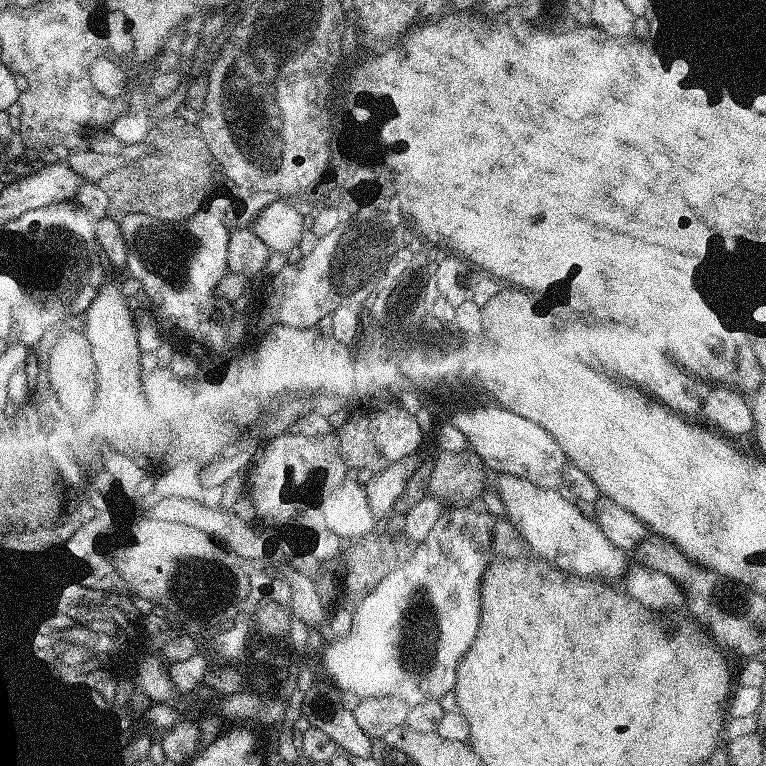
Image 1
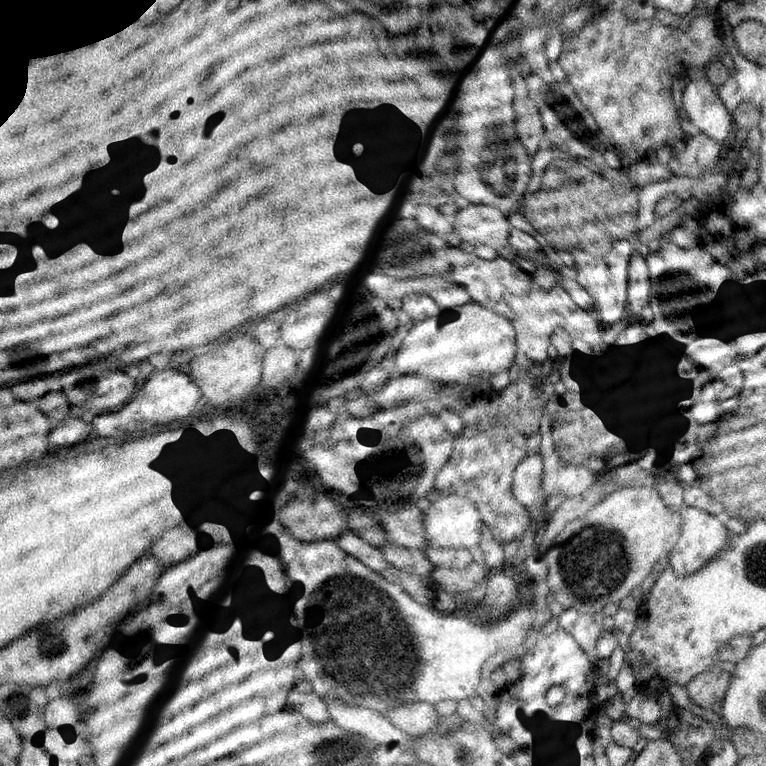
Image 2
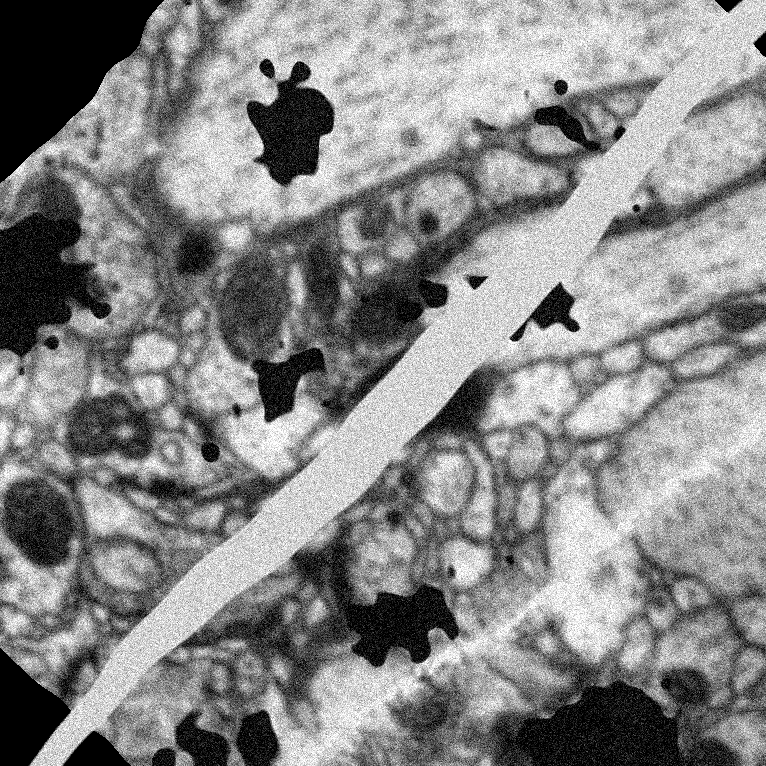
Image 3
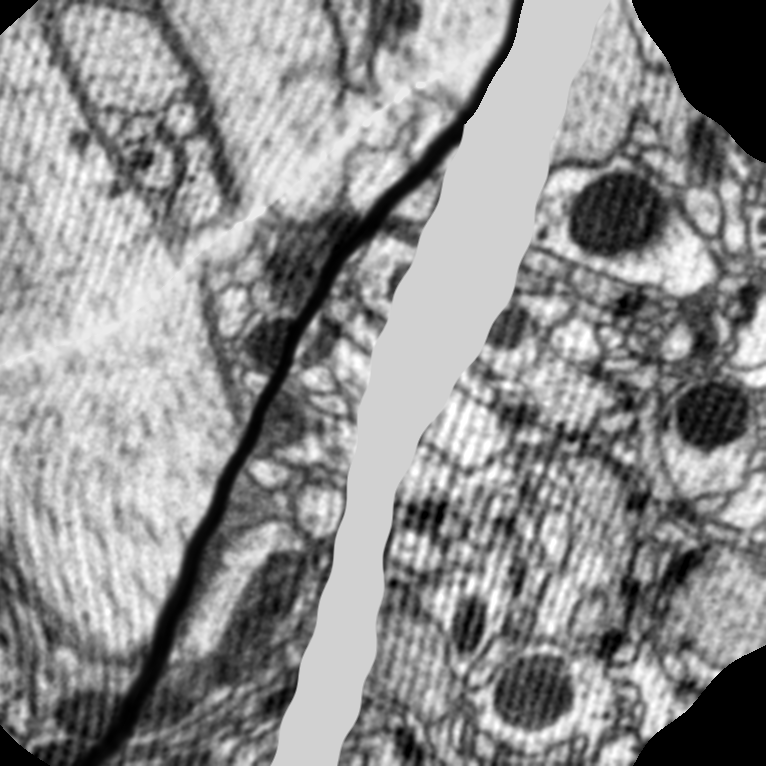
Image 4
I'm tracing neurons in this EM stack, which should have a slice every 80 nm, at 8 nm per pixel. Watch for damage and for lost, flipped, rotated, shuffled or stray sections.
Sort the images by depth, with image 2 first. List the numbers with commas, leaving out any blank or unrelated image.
2, 4, 1, 3

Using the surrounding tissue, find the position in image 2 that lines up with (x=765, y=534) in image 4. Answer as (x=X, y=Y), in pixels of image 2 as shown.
(x=730, y=525)

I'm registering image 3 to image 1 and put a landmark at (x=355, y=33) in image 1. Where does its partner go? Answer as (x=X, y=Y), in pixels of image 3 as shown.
(x=105, y=168)

